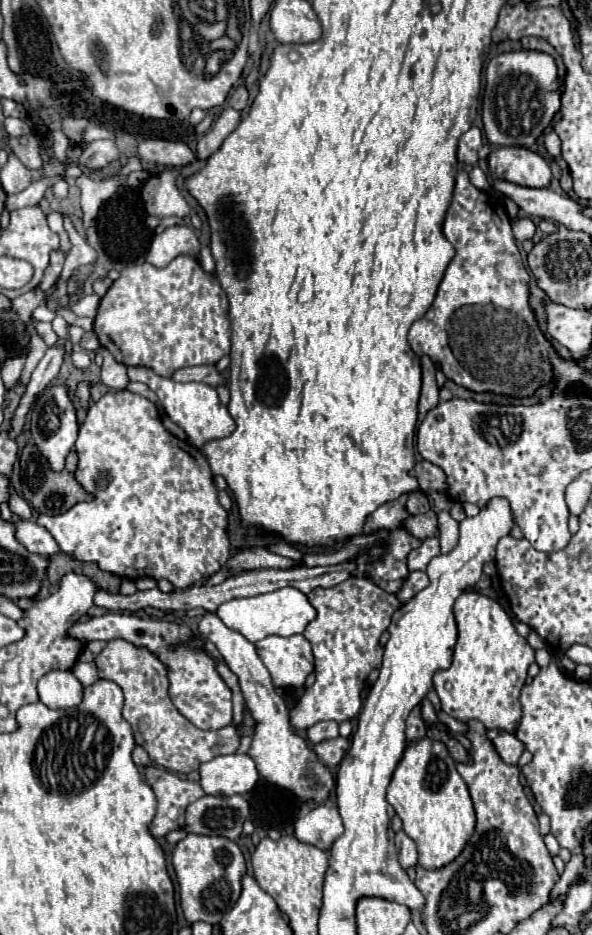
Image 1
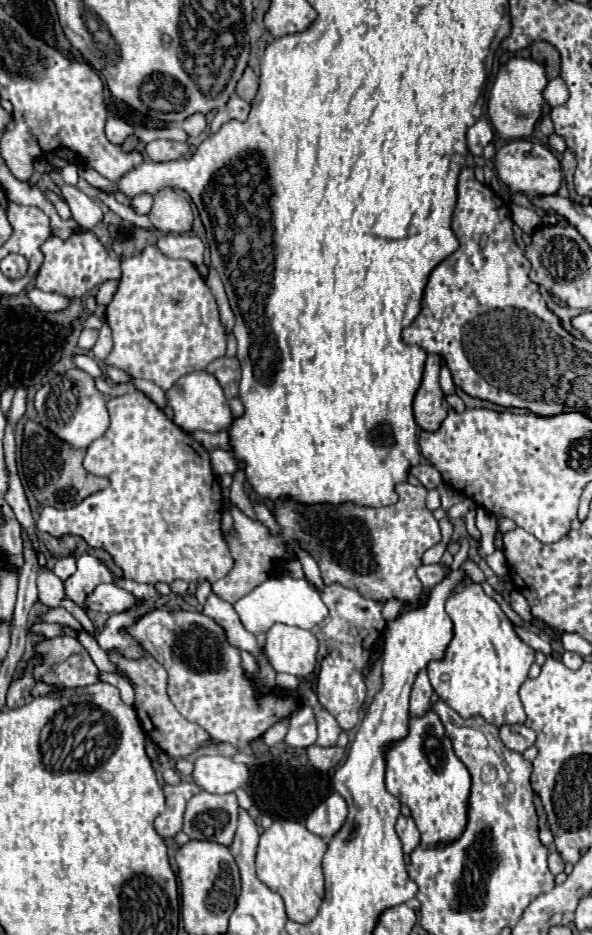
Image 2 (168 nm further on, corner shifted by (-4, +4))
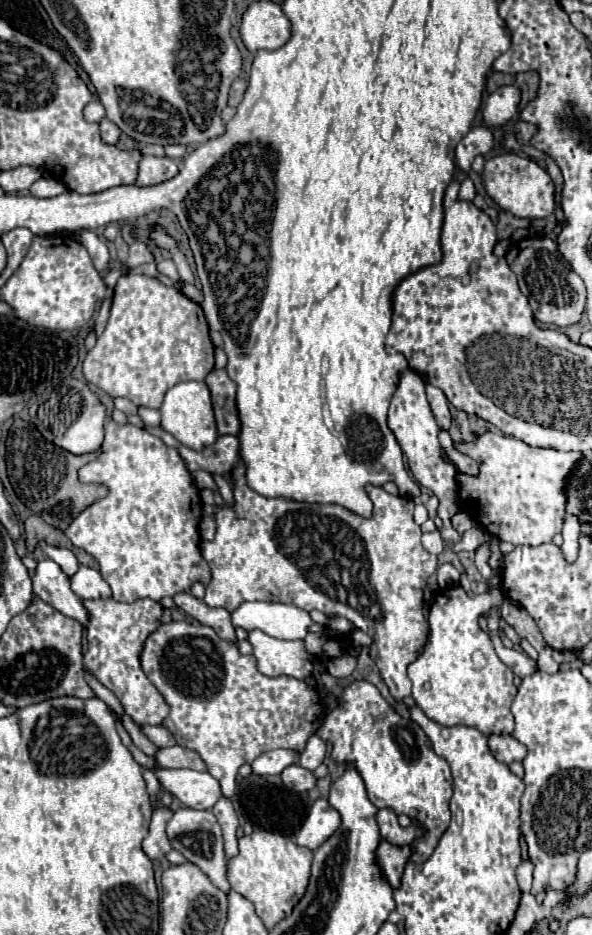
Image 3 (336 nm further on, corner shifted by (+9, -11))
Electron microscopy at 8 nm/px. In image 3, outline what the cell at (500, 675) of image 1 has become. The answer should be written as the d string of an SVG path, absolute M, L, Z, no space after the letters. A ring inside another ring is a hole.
M453 586L447 590L439 590L433 598L431 612L429 612L429 640L419 654L415 662L409 664L407 672L413 682L413 700L417 706L435 722L443 726L473 726L479 728L485 736L489 734L511 734L513 732L513 714L509 710L513 698L515 698L515 684L513 684L513 672L499 660L499 656L493 650L493 644L477 624L477 618L491 608L491 604L499 604L503 600L503 594L499 590L485 592L481 596L469 596L463 586Z

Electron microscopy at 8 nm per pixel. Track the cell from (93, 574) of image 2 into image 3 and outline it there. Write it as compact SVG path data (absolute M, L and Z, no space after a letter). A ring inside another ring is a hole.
M81 566L77 574L71 578L71 590L79 598L111 598L111 588L103 580L99 570L89 566Z

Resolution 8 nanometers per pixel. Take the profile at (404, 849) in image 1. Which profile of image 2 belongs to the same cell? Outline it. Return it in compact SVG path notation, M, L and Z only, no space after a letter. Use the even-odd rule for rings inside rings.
M398 817L398 823L396 823L396 833L402 841L402 847L404 847L404 853L410 855L412 849L416 849L420 845L420 833L412 821L412 817Z

